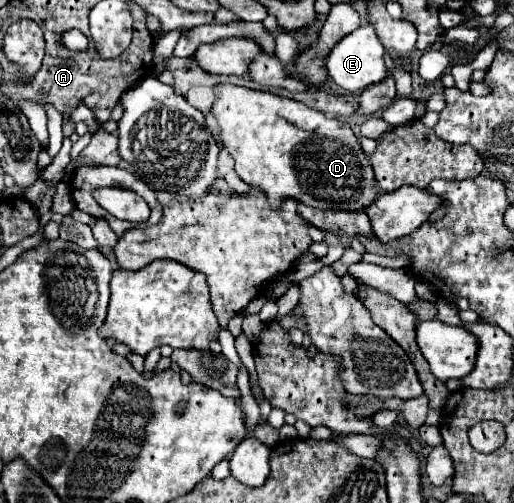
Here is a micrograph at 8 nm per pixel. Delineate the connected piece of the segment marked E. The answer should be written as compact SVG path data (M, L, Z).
M371 25L357 27L351 35L343 37L327 55L327 71L333 77L333 81L343 87L345 91L363 91L371 83L377 83L387 77L387 67L383 63L383 45L375 35L375 29Z

